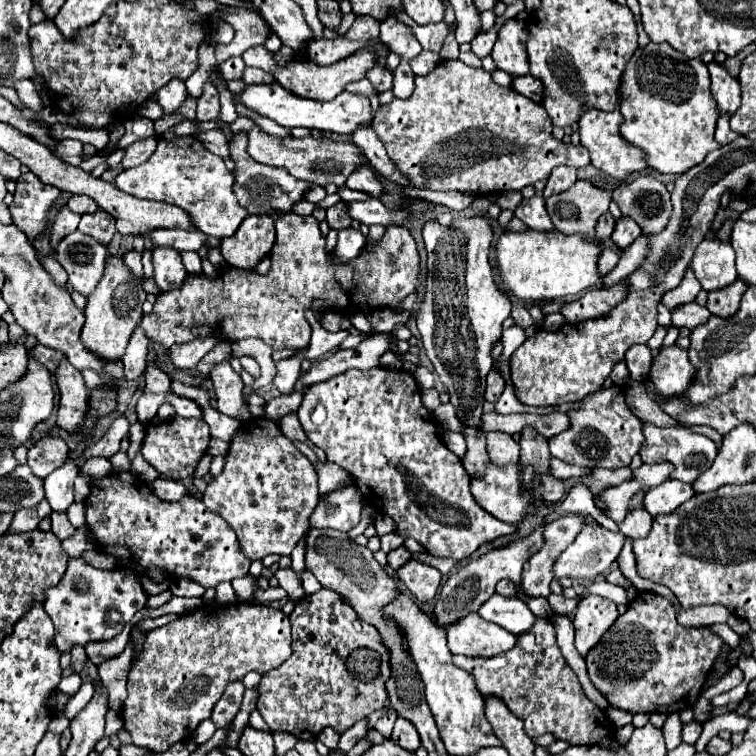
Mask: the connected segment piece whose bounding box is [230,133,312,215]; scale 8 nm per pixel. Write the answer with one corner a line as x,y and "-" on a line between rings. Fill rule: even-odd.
236,133
232,143
230,143
230,157
236,163
236,173
234,173
234,193
248,209
250,215
268,215
272,209
290,213
292,205
302,201
302,195
312,187
306,181
294,181
294,177
286,169
276,169
268,165
258,165
250,155
246,153
246,133

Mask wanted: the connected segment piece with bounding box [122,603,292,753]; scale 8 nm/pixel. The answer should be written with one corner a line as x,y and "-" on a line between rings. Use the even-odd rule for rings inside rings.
252,603
204,605
180,615
180,619
164,627
148,631
144,651
138,655
128,673
128,697
122,705
124,729
132,735
132,743
152,753
164,753
174,743
190,737
204,719
210,719
214,705
230,681
244,679
250,671
266,675
268,671
280,667
292,655
290,643
292,635
288,617
280,609

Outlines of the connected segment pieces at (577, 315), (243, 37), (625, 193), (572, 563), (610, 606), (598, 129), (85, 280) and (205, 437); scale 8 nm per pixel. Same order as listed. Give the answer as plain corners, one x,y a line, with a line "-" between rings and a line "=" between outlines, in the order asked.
620,281
618,285
610,287
610,289
590,289
588,293
584,293
580,299
574,301
566,301
560,307
560,313
566,317
566,321
570,323
580,323
580,321
588,321
592,317
602,317
606,313
610,313
610,309
614,305
618,305
618,301
622,301
622,297
626,297
626,283
=
224,7
220,19
234,27
236,37
232,39
230,45
216,47
216,51
214,51
216,53
216,69
226,59
242,55
248,47
264,45
264,41
272,33
270,25
266,25
266,21
260,17
260,13
254,13
254,11
246,11
246,9
238,9
238,7
=
640,175
636,181
632,183
622,183
618,189
614,189
612,199
618,203
622,215
634,219
640,227
642,233
652,235
652,233
660,233
666,227
666,221
670,219
672,213
672,203
670,203
670,193
666,191
666,187
654,179
652,175
=
590,517
584,519
584,527
578,533
578,537
572,541
572,545
554,563
554,575
556,575
556,579
560,579
560,577
574,577
574,579
594,581
598,575
606,573
610,569
610,565
616,561
618,553
624,547
624,539
626,537
622,533
612,533
612,531
600,527
=
588,595
580,599
576,615
574,615
574,629
576,629
576,649
580,655
586,655
604,635
604,631
616,621
618,609
616,603
610,599
=
618,109
604,113
604,111
586,111
580,121
580,143
590,151
590,159
592,165
600,171
604,171
606,175
614,177
616,181
624,181
630,173
640,173
644,169
648,169
646,165
646,153
642,153
642,149
630,145
624,141
624,137
620,135
620,125
622,125
622,115
=
74,231
60,241
56,259
66,269
70,287
88,297
102,279
106,253
106,245
94,241
90,235
=
176,415
168,419
164,425
148,427
146,439
142,443
142,455
160,475
178,481
194,473
198,461
206,453
208,441
210,441
210,431
202,419
186,419
186,417

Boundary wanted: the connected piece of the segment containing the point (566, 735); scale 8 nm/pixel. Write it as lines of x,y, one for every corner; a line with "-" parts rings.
538,617
530,633
518,635
516,647
498,657
472,659
454,655
452,661
476,679
476,687
482,695
496,695
502,699
508,709
524,721
528,737
552,733
556,739
570,745
598,745
604,737
612,737
608,735
610,727
606,713
584,695
576,673
562,657
550,619

